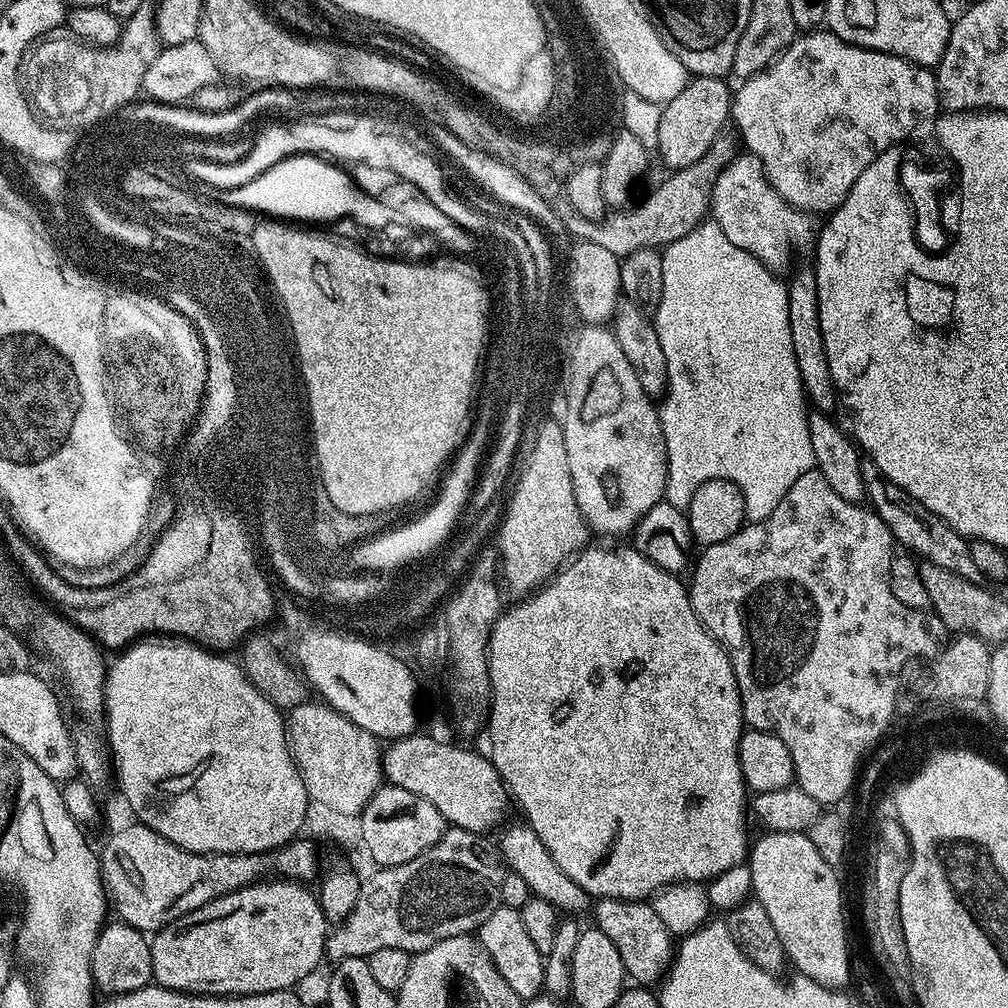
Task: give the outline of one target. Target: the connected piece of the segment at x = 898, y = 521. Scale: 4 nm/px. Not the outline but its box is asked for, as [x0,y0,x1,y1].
[860,466,980,580]

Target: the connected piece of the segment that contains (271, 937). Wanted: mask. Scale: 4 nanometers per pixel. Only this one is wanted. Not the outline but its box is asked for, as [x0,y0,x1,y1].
[151,879,330,996]

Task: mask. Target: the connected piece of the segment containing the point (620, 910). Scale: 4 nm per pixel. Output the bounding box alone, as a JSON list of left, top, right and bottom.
[594,898,674,986]

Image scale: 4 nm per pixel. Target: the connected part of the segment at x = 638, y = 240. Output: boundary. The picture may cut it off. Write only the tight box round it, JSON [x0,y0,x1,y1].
[571,134,737,258]

